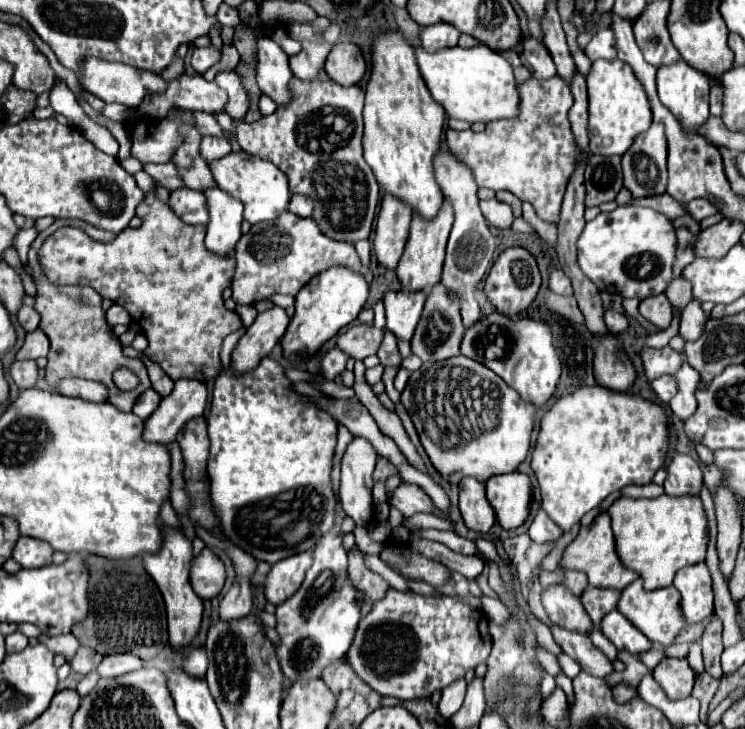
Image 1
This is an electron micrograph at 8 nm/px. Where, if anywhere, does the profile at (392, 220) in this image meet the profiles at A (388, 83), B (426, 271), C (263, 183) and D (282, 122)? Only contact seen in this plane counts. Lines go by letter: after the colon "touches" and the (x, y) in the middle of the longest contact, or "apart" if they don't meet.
A: touches (400, 200)
B: touches (406, 240)
C: apart
D: touches (378, 206)

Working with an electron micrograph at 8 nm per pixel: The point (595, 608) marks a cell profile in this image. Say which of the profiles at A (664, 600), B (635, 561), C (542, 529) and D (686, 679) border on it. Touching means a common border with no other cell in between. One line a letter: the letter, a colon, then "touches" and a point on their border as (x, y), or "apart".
A: touches (618, 599)
B: apart
C: apart
D: apart

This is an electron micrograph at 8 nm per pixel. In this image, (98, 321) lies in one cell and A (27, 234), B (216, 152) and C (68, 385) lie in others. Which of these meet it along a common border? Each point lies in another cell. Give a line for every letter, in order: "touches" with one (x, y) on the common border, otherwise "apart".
A: touches (33, 241)
B: apart
C: touches (98, 381)

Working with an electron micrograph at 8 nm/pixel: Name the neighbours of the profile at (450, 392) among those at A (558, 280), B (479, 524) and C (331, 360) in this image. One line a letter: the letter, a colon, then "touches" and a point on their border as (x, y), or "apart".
A: apart
B: touches (472, 477)
C: apart

